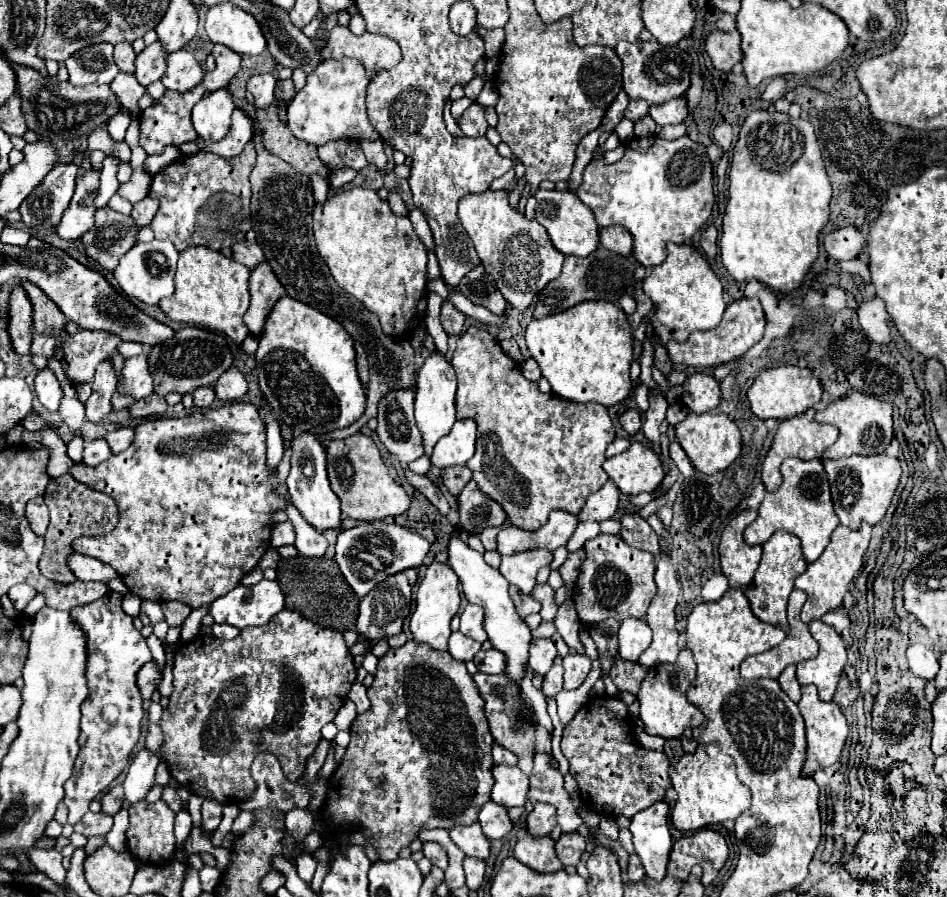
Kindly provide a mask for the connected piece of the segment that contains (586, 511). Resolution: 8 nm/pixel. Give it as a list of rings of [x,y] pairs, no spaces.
[[[608,480],[600,492],[594,492],[592,496],[586,498],[584,508],[576,514],[578,522],[584,522],[584,520],[602,522],[612,518],[618,508],[618,498],[620,498],[620,492],[616,492],[616,486],[612,486]]]

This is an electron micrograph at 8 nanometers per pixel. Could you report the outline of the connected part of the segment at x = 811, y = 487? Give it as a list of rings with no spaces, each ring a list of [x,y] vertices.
[[[786,458],[780,464],[782,484],[776,492],[768,492],[758,508],[758,518],[744,530],[744,542],[746,544],[764,544],[772,532],[786,530],[800,538],[802,542],[802,554],[806,562],[814,562],[824,548],[828,546],[830,534],[840,524],[838,516],[832,508],[830,488],[828,488],[828,476],[824,472],[822,460],[798,460],[798,458]]]

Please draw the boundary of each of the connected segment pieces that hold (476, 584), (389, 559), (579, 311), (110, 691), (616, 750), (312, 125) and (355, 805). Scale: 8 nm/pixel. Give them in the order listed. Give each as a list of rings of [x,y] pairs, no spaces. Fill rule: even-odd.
[[[460,532],[452,534],[450,540],[450,566],[456,572],[456,576],[460,578],[462,584],[462,592],[466,596],[468,602],[472,604],[480,604],[484,608],[484,630],[488,634],[488,640],[492,644],[494,650],[500,650],[506,656],[506,668],[504,674],[516,684],[520,686],[524,674],[526,674],[526,664],[528,664],[528,646],[530,646],[530,628],[526,626],[526,622],[516,614],[516,608],[508,596],[508,580],[494,570],[492,566],[488,566],[482,558],[480,552],[468,548],[468,544],[462,540]]]
[[[362,522],[360,526],[348,528],[338,532],[336,542],[336,562],[346,578],[346,582],[352,586],[352,590],[358,596],[366,596],[368,590],[372,590],[378,582],[384,578],[402,572],[406,568],[420,566],[428,554],[430,544],[416,532],[396,524],[396,522]]]
[[[594,300],[594,302],[584,302],[584,304],[576,304],[564,312],[558,312],[558,314],[552,314],[552,316],[544,316],[540,320],[532,320],[526,328],[526,344],[528,344],[528,352],[530,356],[538,362],[540,366],[540,372],[542,376],[550,382],[552,386],[552,392],[556,396],[562,396],[564,400],[570,400],[570,402],[598,402],[598,404],[604,404],[604,406],[616,406],[620,404],[630,392],[632,392],[632,380],[630,380],[630,364],[632,364],[632,328],[630,324],[626,322],[626,314],[614,306],[614,304],[608,304],[608,302],[602,302],[602,300]]]
[[[108,592],[108,596],[92,604],[70,610],[70,616],[88,634],[86,678],[90,688],[88,700],[82,704],[82,732],[78,738],[80,754],[74,764],[74,774],[64,784],[68,824],[72,826],[88,812],[88,804],[124,770],[134,746],[140,740],[144,708],[140,690],[136,686],[136,674],[142,664],[152,660],[152,654],[142,634],[134,628],[132,618],[122,612],[120,604],[122,596],[118,592]]]
[[[594,696],[588,700],[584,708],[576,712],[570,724],[564,728],[562,734],[562,754],[570,764],[570,774],[578,782],[580,798],[584,806],[600,816],[626,816],[632,818],[634,814],[642,812],[644,808],[652,806],[658,800],[664,800],[664,792],[670,788],[670,762],[664,752],[646,750],[642,748],[632,734],[632,726],[628,722],[628,706],[610,696]]]
[[[326,58],[320,68],[308,76],[306,86],[288,104],[288,128],[298,140],[316,146],[338,138],[378,140],[380,134],[370,124],[366,114],[366,86],[368,76],[362,64],[356,64],[356,60]]]
[[[408,640],[400,648],[390,648],[388,654],[384,654],[378,660],[378,670],[374,674],[374,682],[368,688],[370,708],[356,716],[350,728],[350,746],[346,750],[346,756],[342,758],[340,766],[334,770],[334,774],[328,778],[328,800],[326,800],[326,812],[324,816],[334,816],[334,822],[328,822],[324,830],[324,838],[334,838],[338,834],[338,822],[352,822],[352,824],[364,824],[364,834],[370,838],[370,844],[378,850],[380,858],[392,860],[398,858],[398,852],[402,846],[408,846],[412,840],[416,840],[418,832],[422,828],[452,828],[452,824],[474,824],[480,808],[490,800],[492,790],[492,734],[488,732],[488,724],[484,724],[484,700],[480,700],[480,694],[476,692],[476,684],[472,676],[468,674],[464,662],[454,660],[448,652],[440,652],[434,648],[428,648],[426,644],[416,644],[414,640]]]

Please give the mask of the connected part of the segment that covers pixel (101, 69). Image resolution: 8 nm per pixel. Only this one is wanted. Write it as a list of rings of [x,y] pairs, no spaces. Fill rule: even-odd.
[[[92,44],[74,52],[64,64],[68,68],[68,82],[74,86],[110,84],[120,72],[112,58],[112,44]]]

